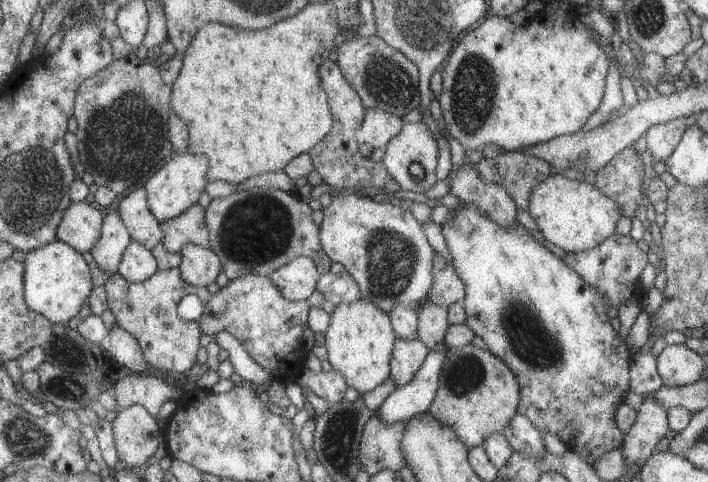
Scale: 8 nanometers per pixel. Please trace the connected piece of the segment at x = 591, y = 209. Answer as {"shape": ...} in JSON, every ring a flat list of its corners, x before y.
{"shape":[[558,171,532,189,528,212,546,240,573,253,590,250,614,235,616,224,623,216,619,204,595,185]]}

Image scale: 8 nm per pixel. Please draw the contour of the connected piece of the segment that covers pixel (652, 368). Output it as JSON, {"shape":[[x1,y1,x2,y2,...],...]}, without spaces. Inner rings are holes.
{"shape":[[650,352,646,354,636,353,636,358,631,364,630,390,640,396,644,396,658,390,663,382,657,371,656,358]]}

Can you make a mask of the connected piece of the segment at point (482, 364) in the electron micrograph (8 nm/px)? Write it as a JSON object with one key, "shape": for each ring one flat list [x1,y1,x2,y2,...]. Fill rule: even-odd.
{"shape":[[470,342,462,347,447,348,440,374,440,386,428,411,454,428,468,451,480,446,494,432,502,433,519,412,520,388,518,378,511,367,490,350,484,352]]}

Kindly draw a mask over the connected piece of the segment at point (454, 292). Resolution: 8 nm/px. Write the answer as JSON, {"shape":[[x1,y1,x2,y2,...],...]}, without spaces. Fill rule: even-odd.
{"shape":[[440,252,434,254,434,271,435,284,432,284,426,301,442,307,462,302,466,295,466,285,455,271,455,265,448,262]]}

